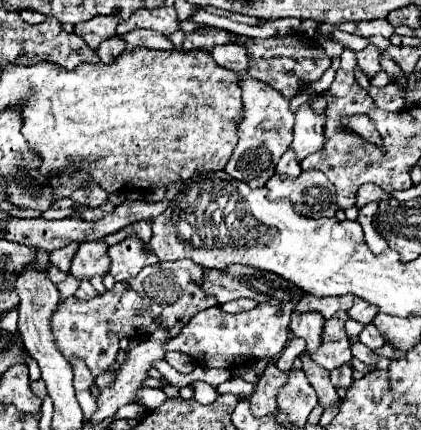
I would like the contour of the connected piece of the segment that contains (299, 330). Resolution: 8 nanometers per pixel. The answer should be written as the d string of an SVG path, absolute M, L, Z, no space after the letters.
M293 313L289 329L295 337L305 339L307 351L317 351L321 345L321 331L323 331L323 315L321 313Z

